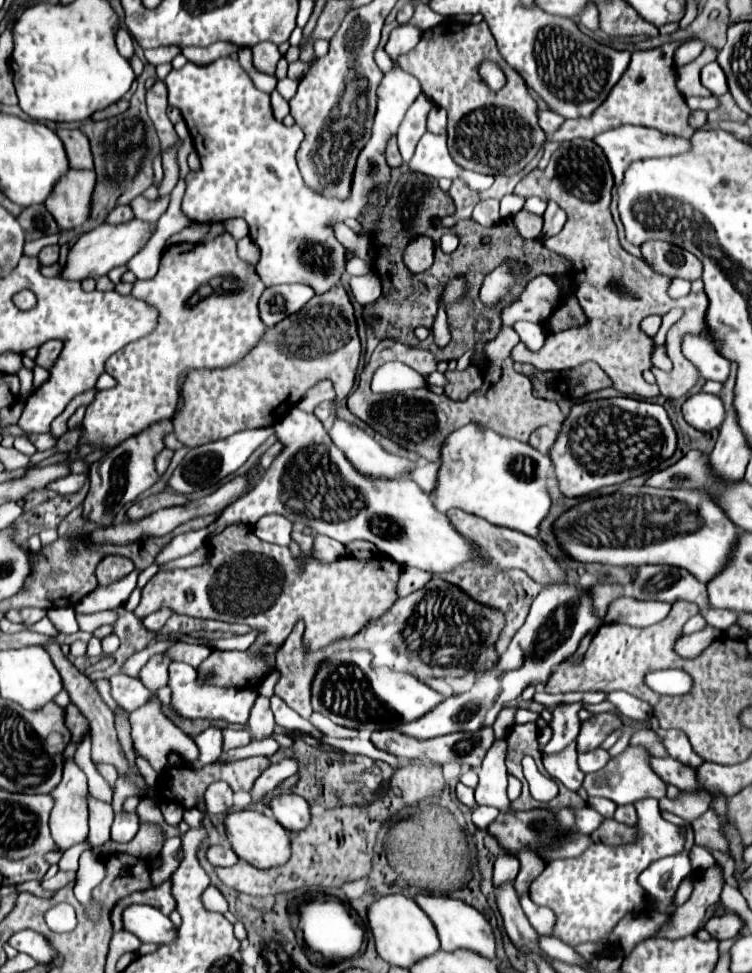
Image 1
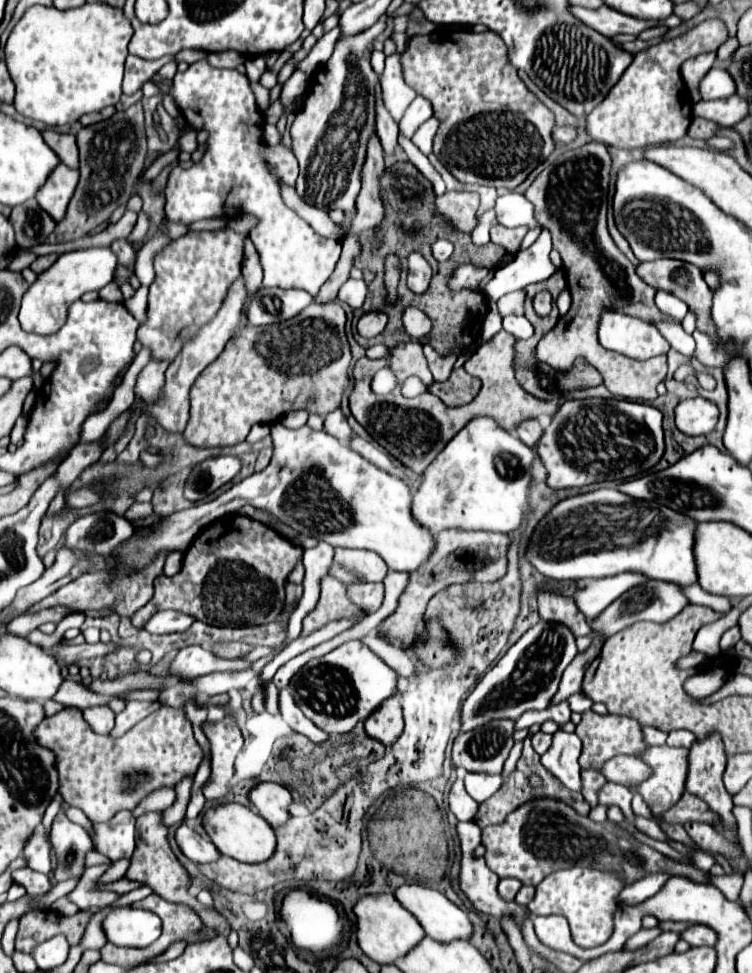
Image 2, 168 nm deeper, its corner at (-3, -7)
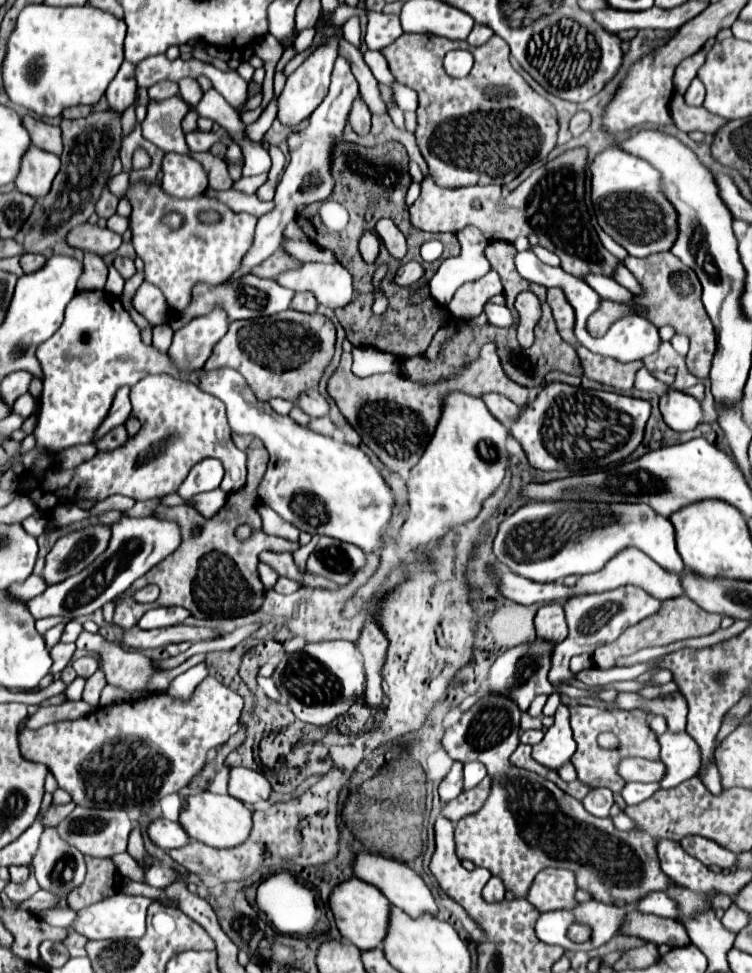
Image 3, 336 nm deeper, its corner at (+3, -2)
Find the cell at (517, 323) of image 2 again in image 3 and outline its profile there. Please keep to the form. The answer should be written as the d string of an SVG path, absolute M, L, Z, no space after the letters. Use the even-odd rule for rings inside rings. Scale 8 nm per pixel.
M486 302L486 304L484 304L484 314L486 314L488 322L494 324L494 326L504 326L504 328L508 328L508 326L512 324L512 314L510 314L510 310L508 310L504 304Z

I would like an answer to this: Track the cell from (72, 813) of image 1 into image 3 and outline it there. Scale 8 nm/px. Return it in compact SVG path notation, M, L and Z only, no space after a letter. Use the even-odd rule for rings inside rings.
M48 828L40 838L38 852L32 860L32 872L42 890L58 896L56 908L66 908L68 892L84 882L86 864L76 848L60 840L56 828Z

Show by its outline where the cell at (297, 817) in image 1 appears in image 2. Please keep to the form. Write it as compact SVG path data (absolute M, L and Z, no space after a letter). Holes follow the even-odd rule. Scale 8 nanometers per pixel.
M260 783L250 791L250 801L272 827L278 827L290 819L288 809L292 803L292 795L278 783Z

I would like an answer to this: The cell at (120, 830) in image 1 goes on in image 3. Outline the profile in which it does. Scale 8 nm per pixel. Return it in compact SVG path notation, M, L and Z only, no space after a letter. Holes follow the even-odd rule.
M76 806L70 812L70 816L66 816L58 824L60 838L76 846L84 856L94 856L94 858L110 858L114 854L126 852L130 830L132 822L124 810L104 810L104 808L84 808L84 806Z

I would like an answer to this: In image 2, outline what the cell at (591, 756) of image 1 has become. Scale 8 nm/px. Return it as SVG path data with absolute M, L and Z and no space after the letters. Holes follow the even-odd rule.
M616 755L614 759L608 759L602 765L600 771L608 781L620 783L620 785L636 785L644 781L650 775L650 767L646 767L638 757L632 755Z

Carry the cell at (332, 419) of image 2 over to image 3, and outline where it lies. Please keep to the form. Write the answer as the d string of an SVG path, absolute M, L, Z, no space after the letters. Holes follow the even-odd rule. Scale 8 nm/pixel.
M306 390L300 394L298 408L302 408L310 418L320 418L328 414L328 402L318 394L318 390Z

